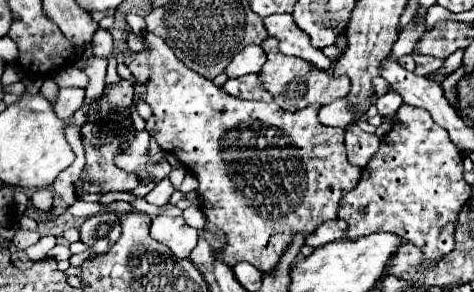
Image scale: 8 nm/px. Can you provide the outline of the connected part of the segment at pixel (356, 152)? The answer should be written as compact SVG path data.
M349 125L345 129L345 145L349 161L357 167L365 167L367 161L375 155L381 139L377 135L361 131L357 125Z

